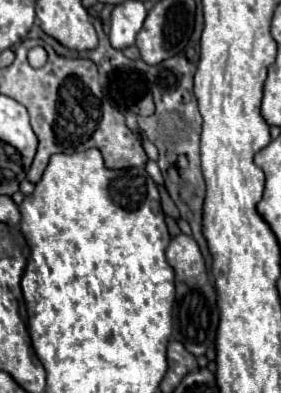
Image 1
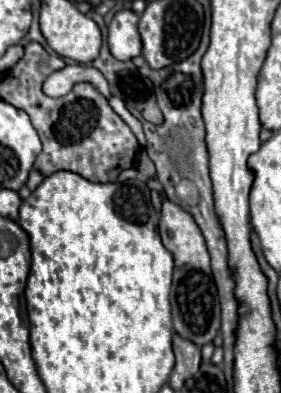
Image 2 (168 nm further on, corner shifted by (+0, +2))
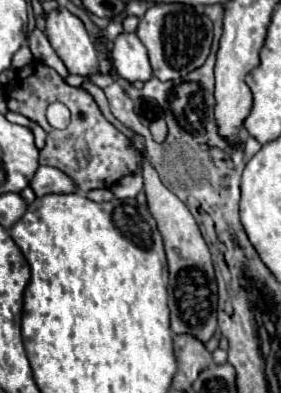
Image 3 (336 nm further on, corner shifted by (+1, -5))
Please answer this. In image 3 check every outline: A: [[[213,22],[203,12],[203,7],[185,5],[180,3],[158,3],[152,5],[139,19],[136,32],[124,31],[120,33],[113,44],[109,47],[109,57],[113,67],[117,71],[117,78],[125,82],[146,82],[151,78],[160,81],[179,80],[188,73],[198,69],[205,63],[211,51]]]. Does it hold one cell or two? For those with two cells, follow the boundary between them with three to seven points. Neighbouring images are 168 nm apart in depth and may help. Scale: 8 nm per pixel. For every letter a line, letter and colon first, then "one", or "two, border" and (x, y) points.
A: two, border (136, 32), (137, 38), (145, 46), (153, 77)

